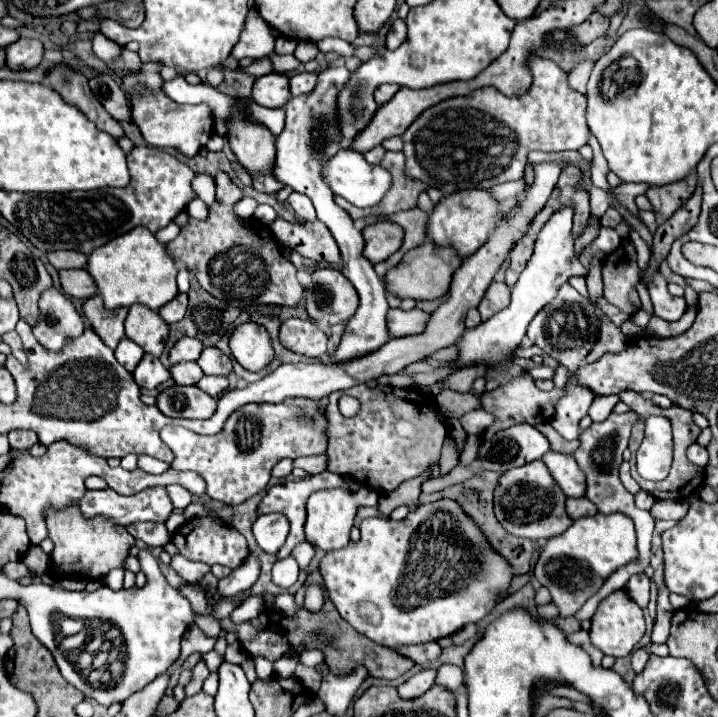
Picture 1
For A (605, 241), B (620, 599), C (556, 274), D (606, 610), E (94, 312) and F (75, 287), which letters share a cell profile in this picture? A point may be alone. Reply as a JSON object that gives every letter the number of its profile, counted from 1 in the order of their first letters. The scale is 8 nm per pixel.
{"A":1,"B":2,"C":3,"D":2,"E":4,"F":5}

